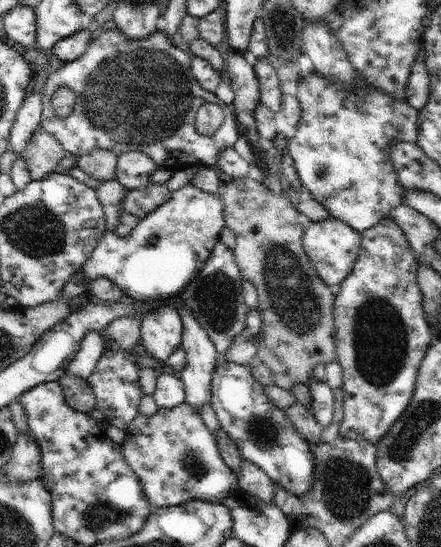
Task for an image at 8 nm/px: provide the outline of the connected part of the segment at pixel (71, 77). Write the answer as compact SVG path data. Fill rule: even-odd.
M117 27L104 28L93 38L83 56L65 63L48 76L42 88L41 126L52 134L58 143L71 154L82 157L95 149L112 150L116 156L129 151L139 151L150 156L159 168L182 171L189 167L214 167L219 151L237 147L240 138L233 105L226 105L214 92L205 90L191 72L192 55L175 46L161 28L148 37L129 38ZM59 86L68 86L76 92L77 102L67 118L59 118L51 106L54 91ZM205 103L217 103L224 108L225 120L213 136L206 137L196 131L195 121L199 108Z

